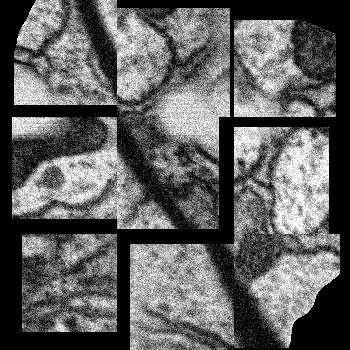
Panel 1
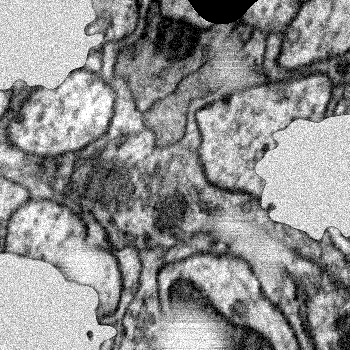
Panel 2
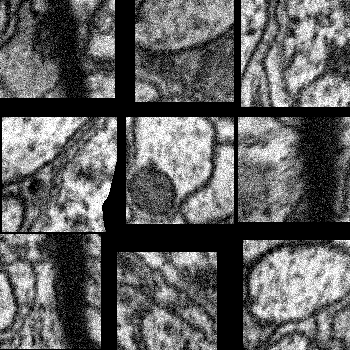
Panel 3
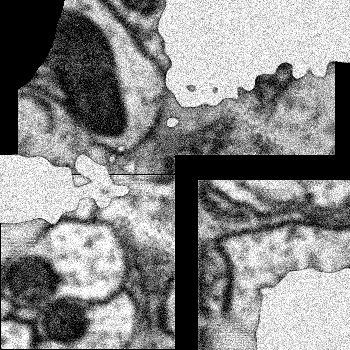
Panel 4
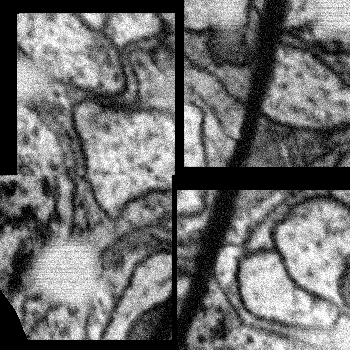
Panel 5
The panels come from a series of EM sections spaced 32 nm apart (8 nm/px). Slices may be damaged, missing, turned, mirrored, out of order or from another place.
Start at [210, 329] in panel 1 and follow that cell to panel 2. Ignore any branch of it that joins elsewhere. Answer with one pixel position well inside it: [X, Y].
[262, 141]

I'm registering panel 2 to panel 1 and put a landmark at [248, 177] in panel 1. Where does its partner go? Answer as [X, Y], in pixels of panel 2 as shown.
[105, 73]

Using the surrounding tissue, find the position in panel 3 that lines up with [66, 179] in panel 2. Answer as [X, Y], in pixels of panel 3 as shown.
[199, 72]

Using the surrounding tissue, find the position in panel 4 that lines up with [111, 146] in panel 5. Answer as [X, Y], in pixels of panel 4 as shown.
[313, 254]

